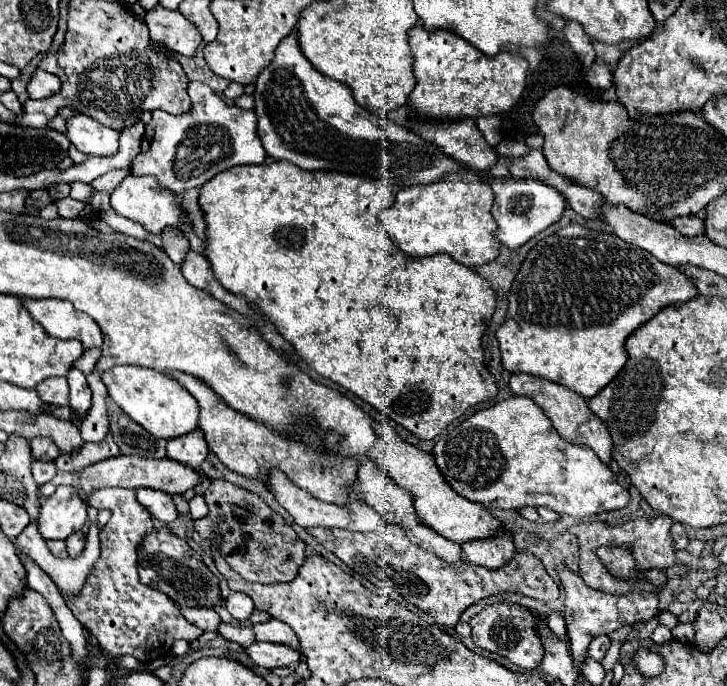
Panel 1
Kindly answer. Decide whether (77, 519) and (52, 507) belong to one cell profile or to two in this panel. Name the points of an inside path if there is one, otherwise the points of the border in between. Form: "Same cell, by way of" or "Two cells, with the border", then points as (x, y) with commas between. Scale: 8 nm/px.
Same cell, by way of (66, 517)

